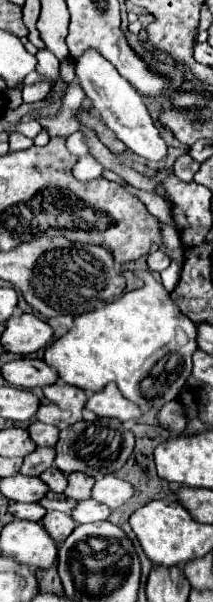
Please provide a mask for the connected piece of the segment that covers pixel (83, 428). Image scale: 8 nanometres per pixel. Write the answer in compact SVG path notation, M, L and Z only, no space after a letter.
M98 417L94 421L78 421L74 425L60 429L60 439L56 443L56 461L54 465L64 471L82 471L90 477L102 477L124 467L134 451L134 433L122 427L118 419Z

